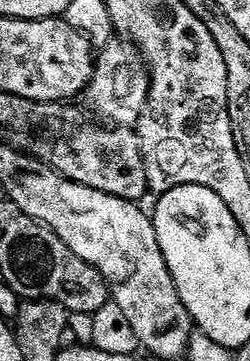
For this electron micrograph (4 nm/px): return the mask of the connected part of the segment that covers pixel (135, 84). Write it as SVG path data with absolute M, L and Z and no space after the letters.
M112 40L98 51L94 65L92 80L85 91L85 99L87 98L88 102L86 105L92 111L95 109L104 118L102 121L112 127L135 128L151 90L148 65L143 55L139 53L138 46L126 40Z

